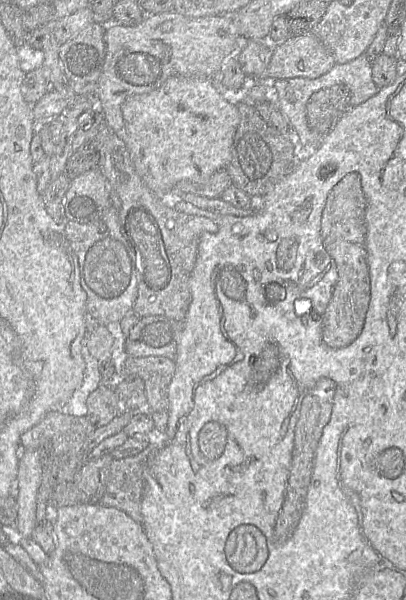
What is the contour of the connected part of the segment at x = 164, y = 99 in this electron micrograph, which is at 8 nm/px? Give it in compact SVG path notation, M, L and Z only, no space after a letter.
M172 76L168 78L163 85L147 94L133 95L128 97L122 105L122 113L125 121L123 130L123 140L129 150L130 158L134 164L136 172L159 198L170 203L173 197L174 186L182 180L192 180L196 182L206 181L214 173L220 170L226 170L232 158L232 147L237 128L240 123L240 114L236 104L226 99L221 89L212 81L205 78L195 78L186 76Z

